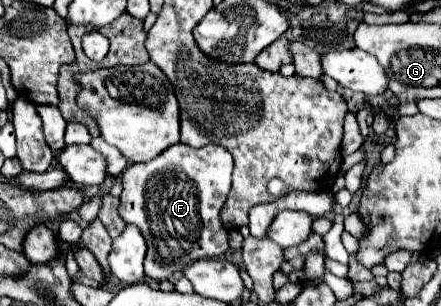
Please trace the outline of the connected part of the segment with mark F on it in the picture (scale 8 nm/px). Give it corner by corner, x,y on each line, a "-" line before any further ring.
174,144
150,162
130,164
122,172
122,196
120,196
120,216
124,222
136,224
146,236
148,254
144,260
144,270
150,280
168,280
176,270
200,258
216,258
228,250
228,230
220,222
220,210
226,202
232,182
232,156
220,144
206,144
202,148
190,148
184,144

